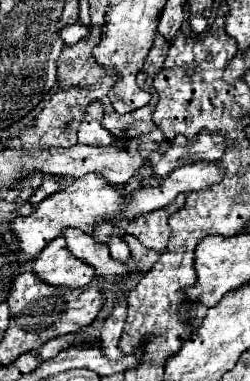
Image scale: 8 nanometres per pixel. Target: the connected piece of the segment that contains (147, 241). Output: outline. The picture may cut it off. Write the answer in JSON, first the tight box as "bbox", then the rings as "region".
{"bbox":[113,206,171,252],"region":[[[167,206],[141,214],[139,218],[133,220],[125,220],[125,218],[115,218],[113,224],[123,228],[127,234],[135,236],[141,244],[145,244],[147,248],[155,250],[155,252],[165,252],[167,248],[167,240],[171,236],[171,228],[167,224]]]}

